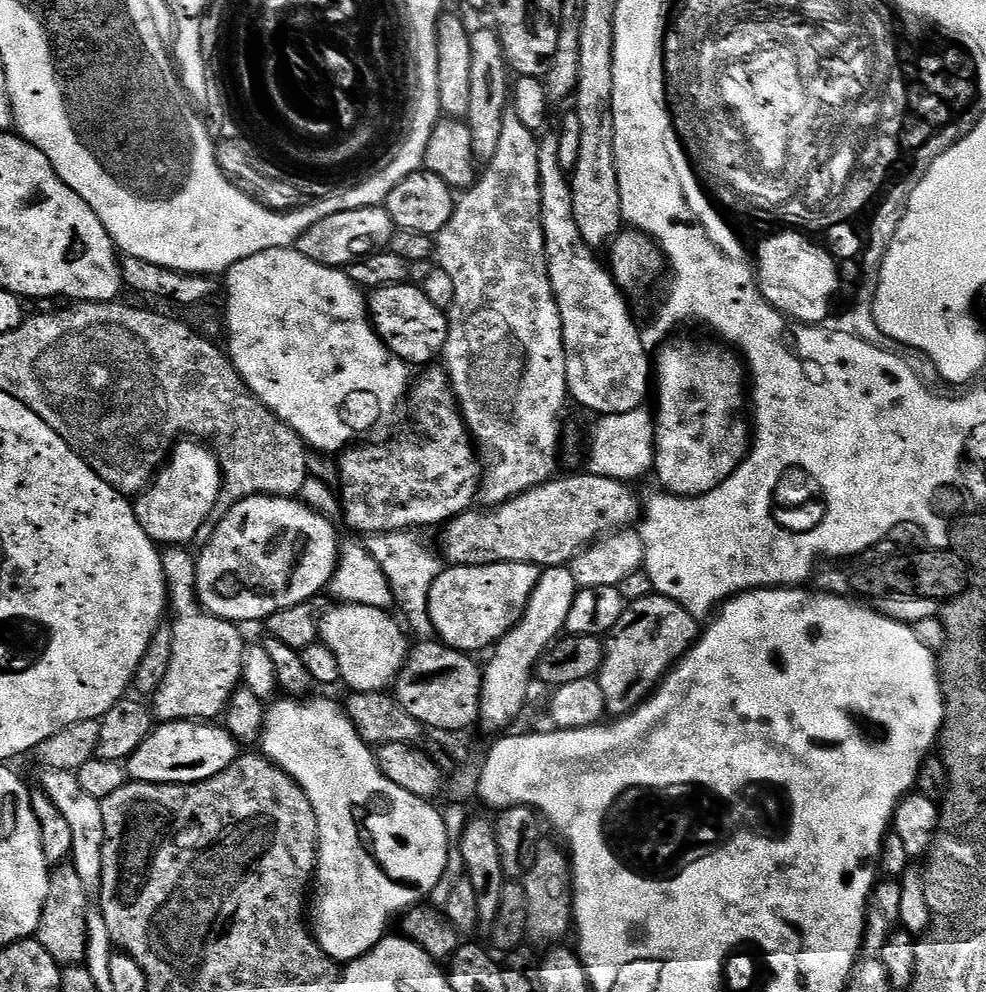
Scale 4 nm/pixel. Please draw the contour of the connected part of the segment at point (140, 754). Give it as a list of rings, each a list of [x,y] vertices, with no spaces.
[[[223,711],[183,712],[173,717],[168,729],[156,741],[138,745],[126,760],[128,772],[132,775],[129,777],[135,783],[193,784],[214,778],[236,763],[242,744],[230,730]]]

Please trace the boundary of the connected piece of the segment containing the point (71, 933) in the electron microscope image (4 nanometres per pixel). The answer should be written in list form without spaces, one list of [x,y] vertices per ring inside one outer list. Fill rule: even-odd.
[[[64,862],[57,868],[55,865],[51,869],[50,890],[35,939],[46,946],[48,953],[61,966],[76,966],[83,961],[84,949],[88,946],[88,896],[90,890],[82,882],[82,878],[78,878],[78,870],[71,862]]]

